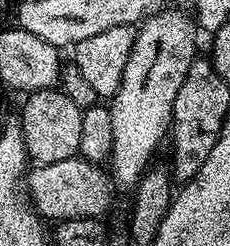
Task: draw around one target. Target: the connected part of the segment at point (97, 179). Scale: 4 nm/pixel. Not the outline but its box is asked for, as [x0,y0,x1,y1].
[25,156,117,223]

